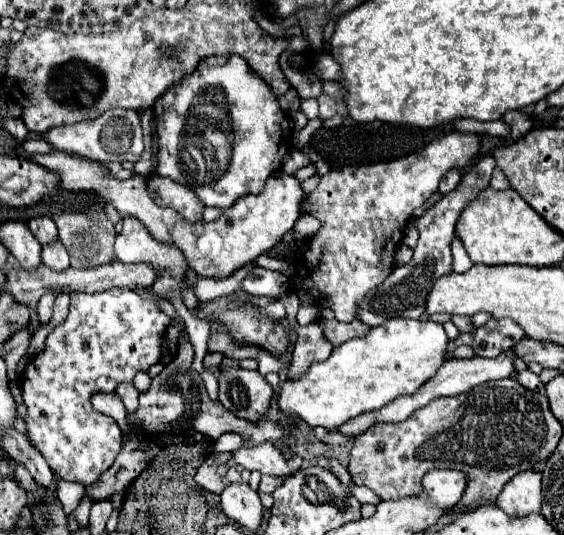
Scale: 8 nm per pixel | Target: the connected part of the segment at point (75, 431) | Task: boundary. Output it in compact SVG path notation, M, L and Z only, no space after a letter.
M114 287L94 295L72 293L66 321L50 331L44 349L30 359L20 377L28 441L44 455L46 463L60 479L90 485L110 467L110 463L114 463L122 447L122 431L112 417L98 413L92 407L90 397L94 393L114 393L118 383L132 381L138 371L148 371L156 365L162 357L162 341L168 325L170 317L158 307L158 299L142 297L132 289Z

